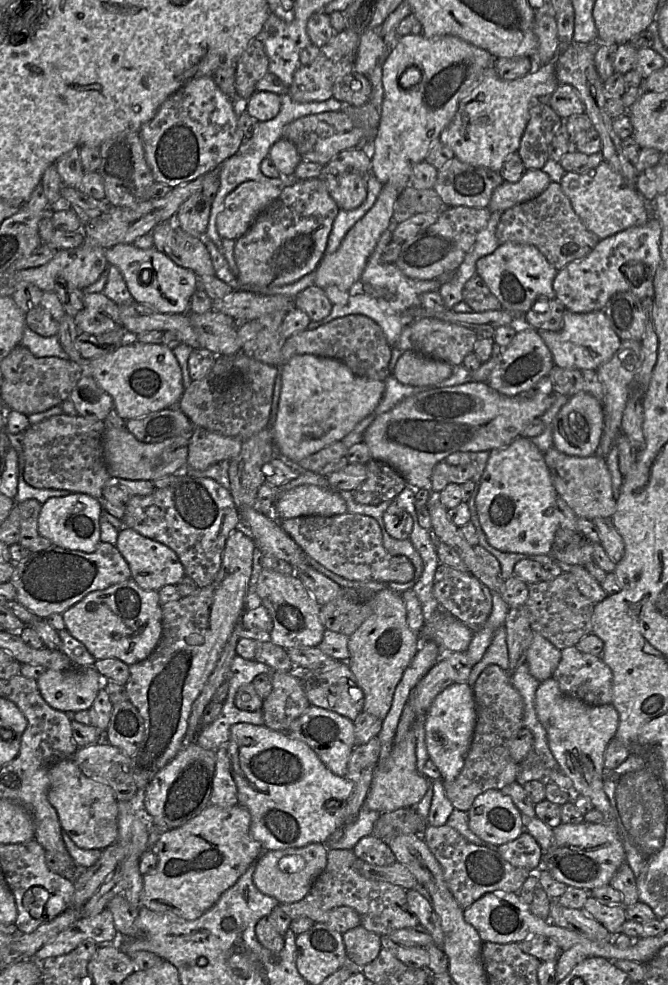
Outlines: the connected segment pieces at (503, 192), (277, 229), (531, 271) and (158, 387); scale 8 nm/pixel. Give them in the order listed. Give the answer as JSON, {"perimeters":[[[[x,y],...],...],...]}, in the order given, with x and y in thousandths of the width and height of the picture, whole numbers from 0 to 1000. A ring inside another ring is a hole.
{"perimeters":[[[[787,172],[774,185],[754,184],[738,195],[731,211],[735,215],[754,215],[777,206],[808,198],[826,185],[811,172]]],[[[484,179],[443,183],[422,192],[418,200],[389,216],[373,234],[352,244],[350,263],[362,290],[421,291],[472,275],[487,259],[499,225],[509,214],[496,200]]],[[[756,246],[713,266],[714,278],[726,285],[751,312],[769,320],[784,320],[805,303],[832,303],[828,285],[834,273],[798,249]]],[[[189,346],[172,356],[129,366],[129,378],[168,403],[171,415],[189,427],[263,412],[275,397],[268,369],[243,348]]]]}

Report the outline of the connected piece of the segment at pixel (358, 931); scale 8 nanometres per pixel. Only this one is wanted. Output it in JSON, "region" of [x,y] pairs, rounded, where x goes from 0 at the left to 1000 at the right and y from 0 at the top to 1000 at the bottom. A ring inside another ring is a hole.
{"region":[[[540,939],[512,948],[521,977],[527,982],[542,984],[558,976],[576,958],[575,952]]]}

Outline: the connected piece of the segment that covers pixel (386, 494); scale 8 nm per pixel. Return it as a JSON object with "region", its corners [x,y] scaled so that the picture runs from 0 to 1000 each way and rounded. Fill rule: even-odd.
{"region":[[[555,466],[548,472],[549,484],[528,498],[533,510],[566,513],[575,509],[590,509],[611,493],[603,483],[581,470]]]}

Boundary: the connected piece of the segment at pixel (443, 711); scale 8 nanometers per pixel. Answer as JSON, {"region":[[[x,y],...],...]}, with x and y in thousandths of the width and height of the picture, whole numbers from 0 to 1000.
{"region":[[[678,693],[647,713],[635,731],[636,755],[642,771],[654,778],[665,795],[678,793],[690,784],[704,759],[714,733],[714,721],[707,696]]]}

